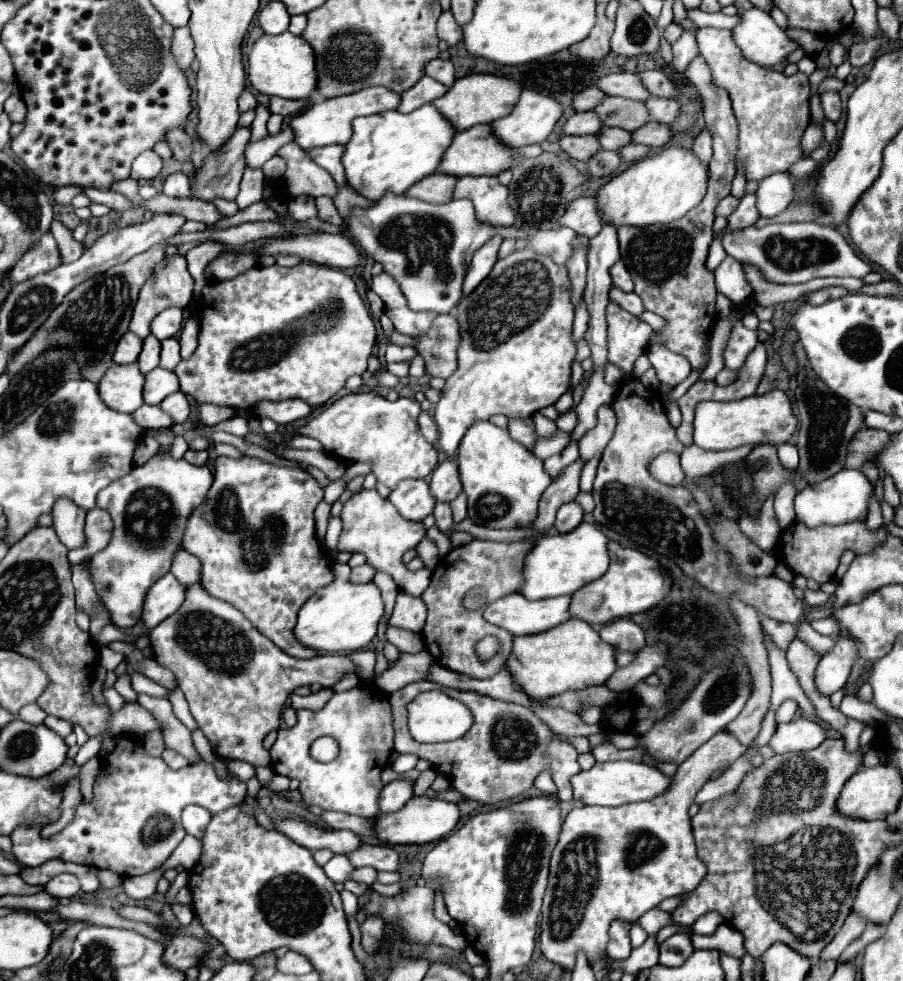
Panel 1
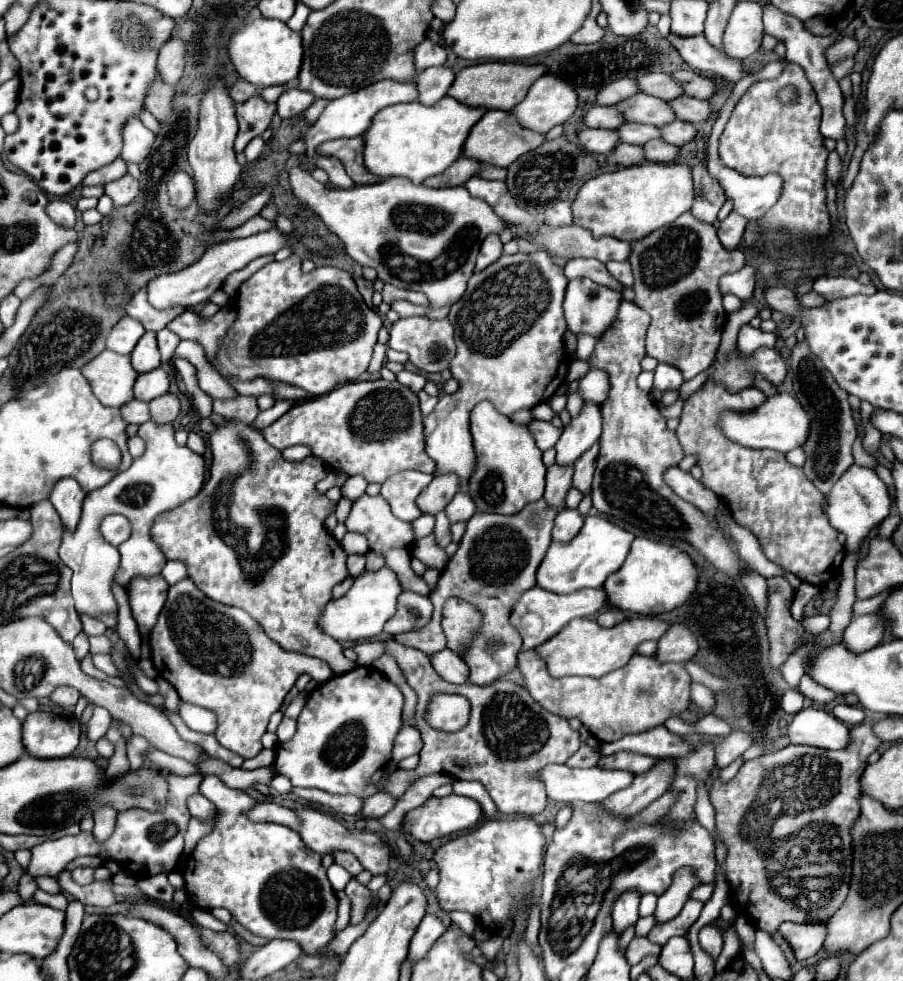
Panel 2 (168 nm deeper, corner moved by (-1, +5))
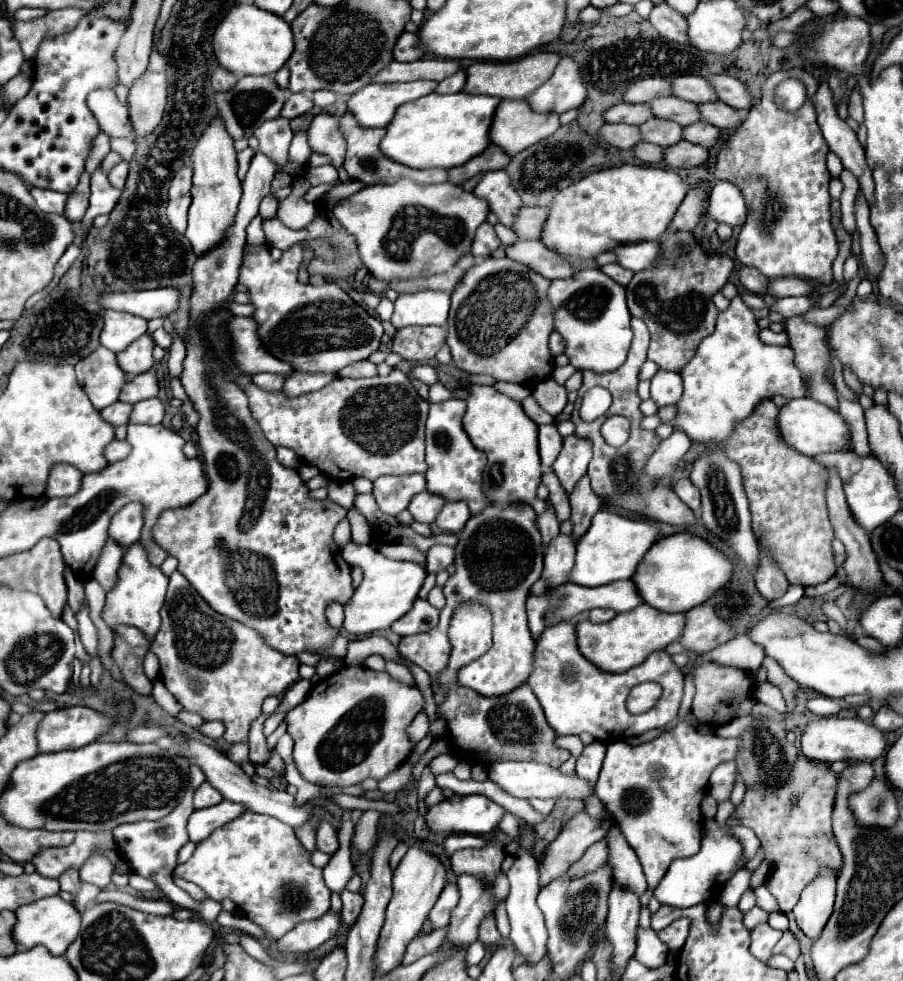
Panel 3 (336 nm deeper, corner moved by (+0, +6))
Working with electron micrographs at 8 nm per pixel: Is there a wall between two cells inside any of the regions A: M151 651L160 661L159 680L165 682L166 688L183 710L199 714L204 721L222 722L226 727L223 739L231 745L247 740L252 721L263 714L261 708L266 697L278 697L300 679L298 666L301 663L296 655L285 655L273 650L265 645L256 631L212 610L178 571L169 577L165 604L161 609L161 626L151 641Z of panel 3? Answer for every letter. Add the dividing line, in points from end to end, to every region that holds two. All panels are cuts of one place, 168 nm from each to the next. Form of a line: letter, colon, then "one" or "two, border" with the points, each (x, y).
A: one

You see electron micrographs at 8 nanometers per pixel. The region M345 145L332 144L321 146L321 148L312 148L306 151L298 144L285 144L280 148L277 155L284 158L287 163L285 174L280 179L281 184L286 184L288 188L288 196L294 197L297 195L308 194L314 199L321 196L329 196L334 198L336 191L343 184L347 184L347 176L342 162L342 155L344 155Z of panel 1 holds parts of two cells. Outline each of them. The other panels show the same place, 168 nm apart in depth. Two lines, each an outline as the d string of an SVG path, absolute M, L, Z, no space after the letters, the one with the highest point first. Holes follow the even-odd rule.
M285 144L277 155L284 158L287 163L285 174L280 179L281 184L286 184L288 196L308 194L314 199L321 196L334 198L338 191L338 184L327 171L312 161L308 151L300 148L298 144Z
M339 144L325 145L308 151L312 161L324 168L338 184L338 187L347 184L347 176L342 162L344 151L345 145Z

